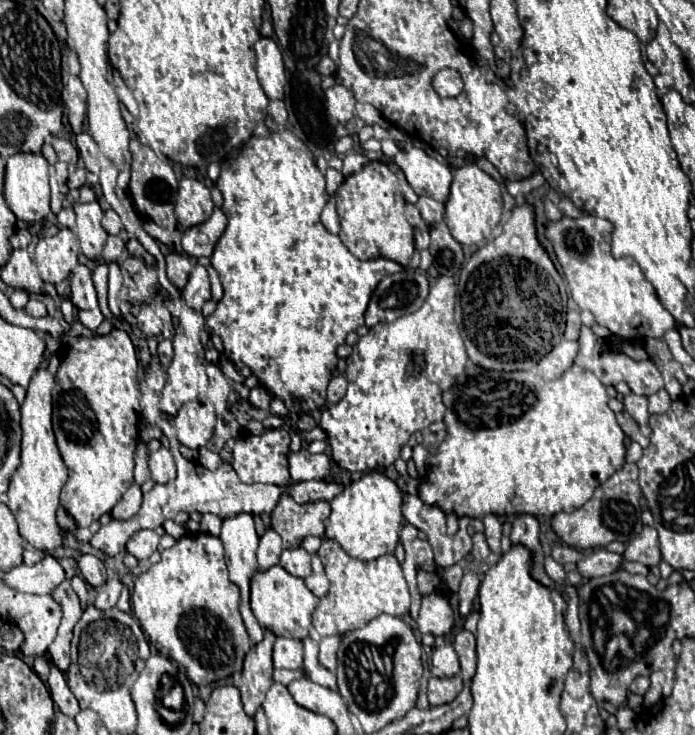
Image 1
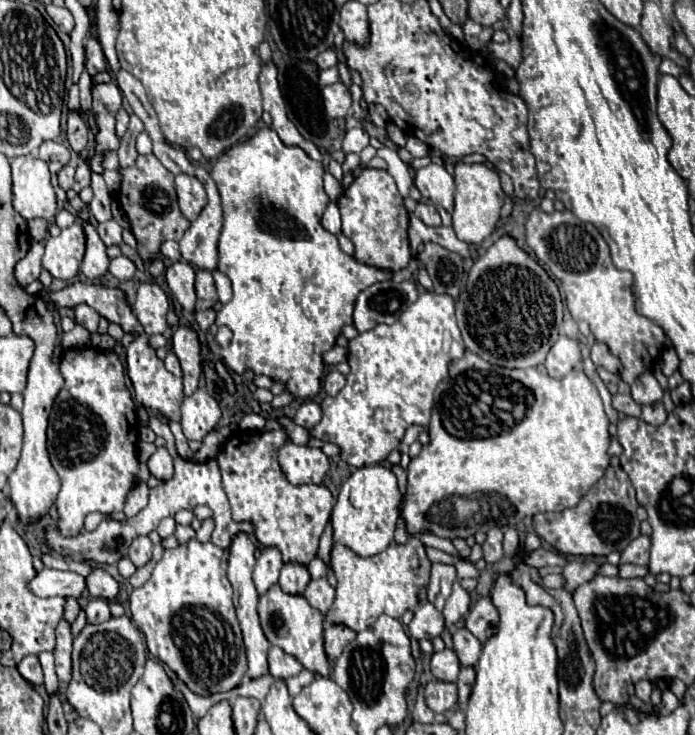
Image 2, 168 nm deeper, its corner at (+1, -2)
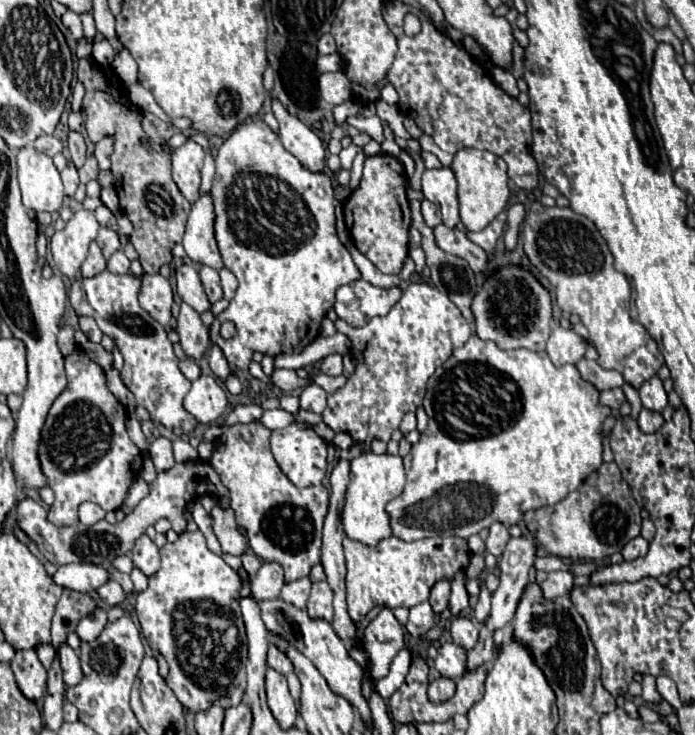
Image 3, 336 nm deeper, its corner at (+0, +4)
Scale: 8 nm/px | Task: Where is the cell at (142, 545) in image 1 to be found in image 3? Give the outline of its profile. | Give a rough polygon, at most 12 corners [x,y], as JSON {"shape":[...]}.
{"shape":[[147,534],[131,550],[133,564],[151,576],[159,570],[159,548]]}

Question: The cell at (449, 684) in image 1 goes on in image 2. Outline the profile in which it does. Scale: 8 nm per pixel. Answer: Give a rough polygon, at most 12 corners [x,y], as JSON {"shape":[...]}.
{"shape":[[428,682],[424,696],[432,712],[458,704],[456,684]]}

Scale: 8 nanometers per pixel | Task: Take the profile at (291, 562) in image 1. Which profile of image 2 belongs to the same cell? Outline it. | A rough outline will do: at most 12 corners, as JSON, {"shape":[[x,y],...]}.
{"shape":[[306,566],[282,568],[278,586],[286,594],[304,594],[310,574]]}

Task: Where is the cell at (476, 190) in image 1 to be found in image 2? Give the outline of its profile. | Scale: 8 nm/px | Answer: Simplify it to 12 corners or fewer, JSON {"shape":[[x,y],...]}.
{"shape":[[456,162],[454,232],[486,240],[500,218],[500,176]]}

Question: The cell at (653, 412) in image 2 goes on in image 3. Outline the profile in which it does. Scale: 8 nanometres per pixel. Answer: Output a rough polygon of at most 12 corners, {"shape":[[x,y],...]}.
{"shape":[[641,408],[637,422],[643,432],[657,432],[665,420],[659,412]]}

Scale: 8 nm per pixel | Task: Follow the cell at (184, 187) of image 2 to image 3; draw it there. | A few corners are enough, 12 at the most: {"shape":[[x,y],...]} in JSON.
{"shape":[[187,140],[173,150],[173,180],[199,200],[203,148]]}

